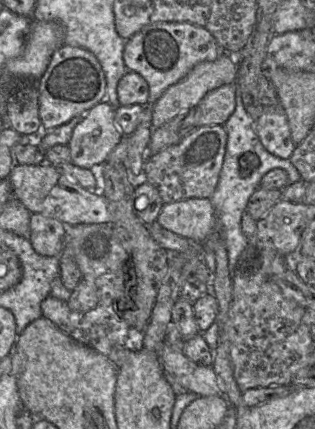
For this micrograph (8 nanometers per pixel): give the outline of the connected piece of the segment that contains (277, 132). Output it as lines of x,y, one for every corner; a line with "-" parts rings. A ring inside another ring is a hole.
281,105
278,108
264,108
264,112
254,123
254,129
269,153
282,159
291,157
296,145

